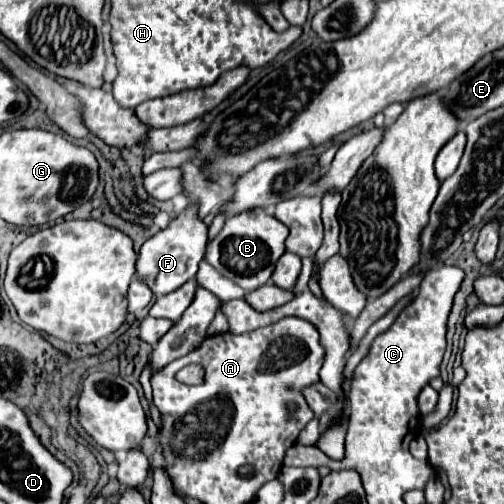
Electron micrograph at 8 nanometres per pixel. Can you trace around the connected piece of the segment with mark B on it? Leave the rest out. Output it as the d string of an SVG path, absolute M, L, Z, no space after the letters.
M263 208L247 210L227 218L219 236L207 246L205 260L211 266L215 266L215 270L219 270L225 278L231 278L231 282L241 286L245 294L249 294L269 282L277 260L285 252L287 234L287 226L279 222L275 216L267 216Z

